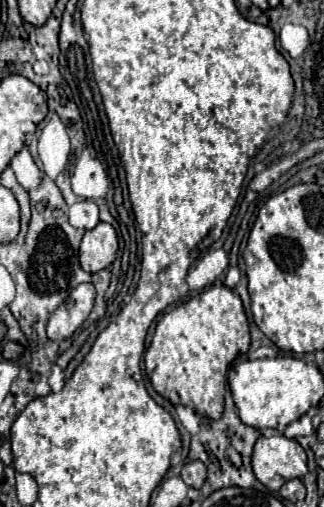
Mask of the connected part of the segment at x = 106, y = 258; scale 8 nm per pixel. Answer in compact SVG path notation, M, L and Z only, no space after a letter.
M101 221L95 229L83 235L79 249L81 267L89 273L97 273L115 261L117 249L119 249L119 241L113 225Z

